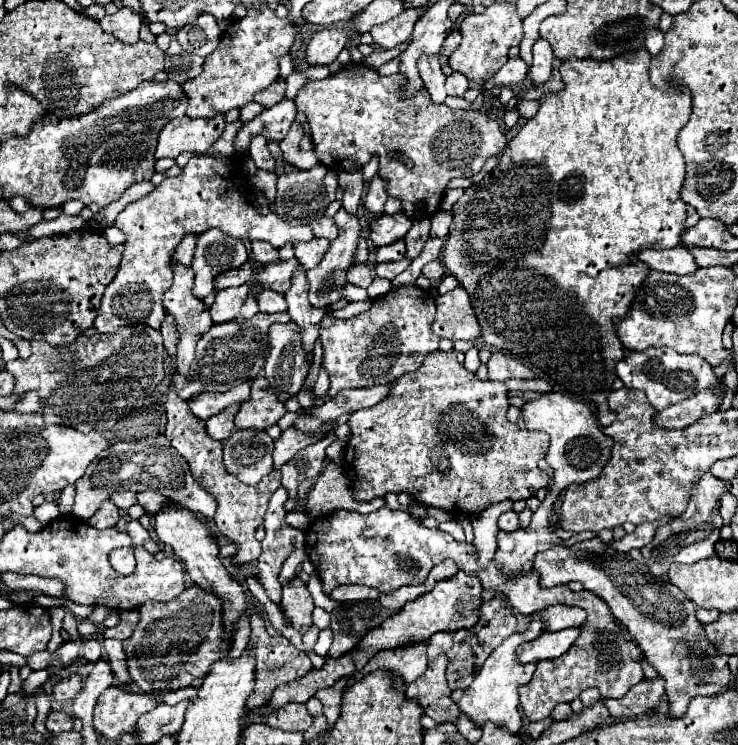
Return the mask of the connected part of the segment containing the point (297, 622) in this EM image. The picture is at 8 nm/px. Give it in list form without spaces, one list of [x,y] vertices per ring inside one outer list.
[[[294,578],[292,582],[284,584],[280,606],[282,606],[284,616],[292,624],[292,628],[298,630],[300,634],[304,634],[312,626],[314,602],[312,602],[308,588],[304,586],[300,578]]]

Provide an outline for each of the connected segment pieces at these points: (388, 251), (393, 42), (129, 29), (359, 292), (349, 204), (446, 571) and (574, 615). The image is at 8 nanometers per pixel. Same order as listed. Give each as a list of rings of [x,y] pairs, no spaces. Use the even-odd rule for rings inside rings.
[[[400,240],[400,242],[388,244],[388,246],[380,246],[376,250],[376,262],[398,262],[404,258],[404,254],[406,254],[404,240]]]
[[[416,6],[416,8],[408,8],[404,10],[400,16],[384,22],[384,24],[378,24],[370,30],[372,38],[374,38],[374,44],[378,48],[396,48],[400,46],[402,42],[408,40],[408,34],[412,34],[412,26],[416,22],[416,18],[420,16],[420,12],[424,10],[426,6]]]
[[[122,6],[122,8],[118,8],[116,14],[112,14],[112,16],[106,14],[106,16],[100,20],[100,26],[102,26],[106,32],[114,34],[114,36],[116,36],[118,40],[122,40],[124,44],[136,44],[136,42],[140,40],[138,34],[140,34],[142,24],[146,24],[144,12],[142,12],[142,10],[136,12],[136,10],[128,8],[128,6]]]
[[[348,284],[346,286],[346,290],[344,290],[344,294],[342,294],[342,298],[346,298],[346,300],[358,300],[358,302],[362,302],[362,300],[368,300],[370,296],[368,296],[368,292],[366,290],[362,290],[362,288],[358,288],[358,286],[352,286],[352,284]]]
[[[352,166],[350,170],[344,170],[338,174],[338,186],[344,190],[342,206],[348,212],[356,212],[364,194],[364,178],[362,178],[362,166]]]
[[[452,560],[440,562],[438,566],[434,566],[434,568],[430,570],[430,574],[428,574],[426,582],[424,582],[426,590],[432,590],[432,588],[436,586],[436,582],[440,582],[440,580],[448,580],[448,578],[456,576],[456,572],[458,572],[458,570],[456,570],[456,564],[454,564]]]
[[[554,604],[554,606],[548,606],[546,610],[528,614],[530,622],[540,620],[548,632],[558,632],[558,630],[570,628],[570,626],[576,628],[576,626],[584,624],[584,618],[586,618],[584,610],[574,608],[574,606],[564,606],[564,604]]]

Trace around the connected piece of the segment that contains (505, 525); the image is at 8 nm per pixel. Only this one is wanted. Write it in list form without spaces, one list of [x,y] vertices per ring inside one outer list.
[[[514,510],[504,512],[504,514],[500,516],[500,520],[498,520],[498,528],[504,530],[504,532],[514,532],[514,530],[518,530],[518,528],[520,528],[518,512],[514,512]]]

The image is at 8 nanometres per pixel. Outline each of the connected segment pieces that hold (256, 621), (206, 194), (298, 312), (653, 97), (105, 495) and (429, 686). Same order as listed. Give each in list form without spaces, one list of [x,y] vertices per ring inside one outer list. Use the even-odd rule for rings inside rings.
[[[254,610],[250,614],[250,626],[252,626],[252,638],[256,638],[256,686],[254,686],[254,694],[248,698],[248,706],[246,712],[258,706],[268,704],[272,690],[280,684],[280,682],[290,682],[296,680],[300,676],[304,676],[308,670],[312,670],[310,658],[304,652],[298,652],[290,640],[286,638],[272,638],[266,630],[266,622],[262,618],[260,610]]]
[[[282,100],[272,108],[266,108],[262,114],[252,118],[242,126],[242,130],[234,138],[234,154],[230,158],[224,156],[192,156],[188,164],[182,168],[182,174],[176,178],[162,180],[154,192],[146,198],[128,204],[116,218],[114,226],[118,226],[126,234],[122,262],[118,266],[118,274],[108,284],[100,314],[96,316],[94,328],[104,334],[118,332],[124,326],[146,324],[150,328],[160,328],[164,320],[162,296],[172,286],[172,250],[184,240],[184,236],[200,236],[210,228],[222,230],[226,236],[238,240],[266,240],[274,248],[282,248],[284,244],[296,244],[300,240],[312,240],[312,228],[290,226],[274,212],[266,216],[258,214],[252,206],[252,190],[250,180],[244,170],[244,162],[248,158],[250,140],[254,136],[264,136],[266,140],[280,142],[288,132],[288,126],[296,118],[294,100]],[[222,186],[228,186],[222,192]]]
[[[300,266],[292,278],[292,286],[286,292],[288,302],[288,314],[290,318],[300,326],[302,334],[302,347],[312,352],[314,344],[318,339],[320,322],[324,316],[328,316],[326,308],[314,308],[308,301],[308,283],[306,270]]]
[[[646,48],[634,50],[632,54],[622,54],[620,58],[612,58],[604,62],[566,58],[564,64],[560,66],[560,74],[564,78],[564,90],[556,94],[546,94],[544,98],[540,98],[540,110],[510,140],[510,144],[506,146],[506,150],[498,160],[498,166],[480,184],[466,188],[462,198],[452,206],[454,222],[452,222],[450,234],[444,240],[444,248],[440,254],[444,268],[460,282],[460,286],[468,292],[472,300],[476,318],[482,328],[484,344],[498,350],[508,350],[508,354],[514,354],[516,358],[530,362],[532,368],[536,368],[536,372],[542,378],[554,384],[552,388],[558,388],[558,392],[566,392],[572,398],[582,402],[592,400],[596,404],[598,422],[602,426],[608,426],[614,420],[614,414],[610,414],[610,408],[608,408],[610,380],[616,380],[614,366],[620,360],[624,360],[628,354],[628,350],[624,348],[624,344],[616,334],[616,320],[622,320],[628,316],[632,300],[650,272],[648,264],[640,262],[638,254],[644,248],[656,248],[656,250],[676,248],[682,240],[684,222],[686,222],[686,204],[680,198],[680,186],[686,176],[686,164],[684,164],[684,156],[676,146],[676,136],[690,118],[692,96],[688,94],[688,90],[674,90],[672,94],[660,94],[660,90],[656,92],[648,80],[648,66],[650,66],[650,54]]]
[[[144,442],[112,444],[104,454],[100,454],[100,458],[96,458],[96,462],[92,462],[88,466],[86,474],[80,480],[76,480],[76,502],[74,502],[72,514],[80,520],[92,518],[92,514],[100,508],[100,504],[104,500],[108,500],[112,496],[112,492],[116,492],[116,490],[134,490],[134,492],[158,490],[172,502],[178,502],[180,506],[184,506],[192,512],[200,512],[208,520],[212,520],[214,512],[216,512],[216,500],[204,488],[198,486],[198,482],[192,478],[186,462],[184,462],[184,470],[180,470],[180,454],[174,456],[172,446],[168,446],[168,444],[162,444],[162,446],[144,444]],[[166,456],[170,456],[170,464],[168,464]],[[156,458],[162,458],[162,460],[166,458],[166,462],[156,464],[154,462]]]
[[[440,654],[428,664],[428,670],[420,678],[410,682],[404,690],[406,698],[418,702],[424,714],[428,714],[438,724],[454,722],[460,716],[458,706],[450,698],[452,690],[448,688],[448,682],[444,676],[446,664],[448,664],[448,658]]]

